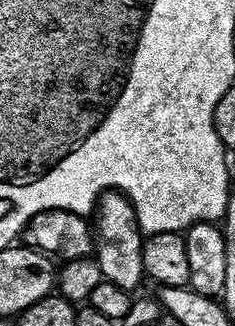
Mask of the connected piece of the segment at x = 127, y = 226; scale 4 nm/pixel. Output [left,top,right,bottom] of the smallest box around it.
[93,191,144,292]

